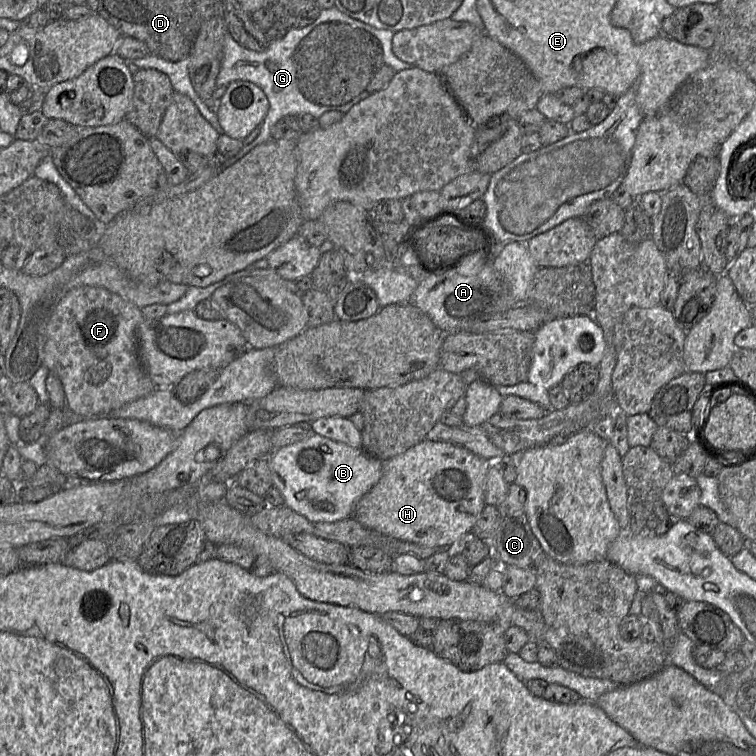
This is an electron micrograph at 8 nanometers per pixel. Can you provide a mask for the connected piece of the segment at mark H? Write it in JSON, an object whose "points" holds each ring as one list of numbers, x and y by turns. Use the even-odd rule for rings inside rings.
{"points":[[426,439,409,448,404,453,382,462,383,472,380,480,358,500,355,505,352,517,365,528,374,530,378,533,401,541,411,542,426,547,455,547,454,550,456,550,456,546,462,537,469,532,472,532,473,526,480,517,480,514,486,505,484,500,485,481,488,470,493,462,485,460,461,446,446,442,433,442]]}

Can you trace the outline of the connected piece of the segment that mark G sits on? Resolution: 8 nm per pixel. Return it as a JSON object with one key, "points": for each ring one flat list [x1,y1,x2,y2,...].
{"points":[[336,7,321,9,320,15,314,23,301,29,288,29,281,40,269,42,268,47,261,52,242,47,229,32,226,32,223,39,223,58,216,79,216,86,227,86,238,80,254,83,265,93,269,102,269,109,263,122,258,126,258,137,251,143,243,143,239,155,228,160,224,159,222,167,232,165,256,146,269,141,272,128,279,119,285,116,310,114,318,119,329,111,339,111,345,114,355,104,370,96,366,88,383,64,392,67,396,72,410,69,411,65,403,62,393,53,393,36,393,31,370,26,340,12]]}

